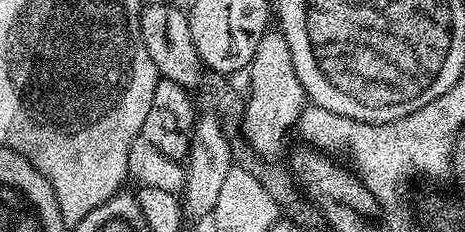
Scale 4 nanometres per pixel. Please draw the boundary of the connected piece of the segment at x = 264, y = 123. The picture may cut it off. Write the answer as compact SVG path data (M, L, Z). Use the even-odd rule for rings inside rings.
M269 28L262 40L258 40L258 48L247 67L247 74L252 91L247 92L244 104L244 138L261 154L261 159L279 159L279 154L284 150L284 141L288 133L293 133L306 105L302 80L298 80L298 72L294 70L294 56L290 54L290 44L286 44L283 31Z

